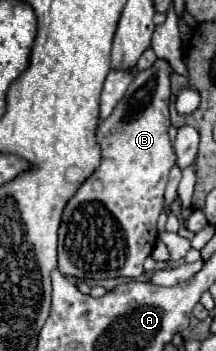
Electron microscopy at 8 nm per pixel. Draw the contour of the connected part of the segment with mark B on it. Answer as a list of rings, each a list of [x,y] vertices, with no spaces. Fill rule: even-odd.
[[[157,59],[151,69],[139,71],[113,113],[99,123],[97,143],[101,145],[101,165],[69,199],[59,227],[59,271],[65,277],[135,279],[143,273],[143,261],[151,255],[157,241],[157,217],[163,209],[163,193],[169,171],[175,165],[175,151],[167,135],[171,97],[169,73],[171,65],[165,59]]]

